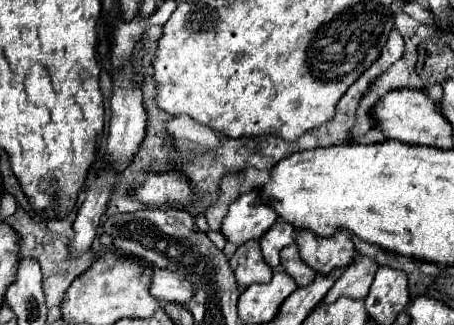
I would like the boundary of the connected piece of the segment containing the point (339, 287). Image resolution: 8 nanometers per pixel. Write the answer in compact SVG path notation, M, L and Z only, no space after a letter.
M357 257L353 265L349 265L343 275L335 281L323 303L333 303L341 295L347 295L351 299L363 299L369 293L369 287L373 283L373 277L379 269L379 263L371 257Z

